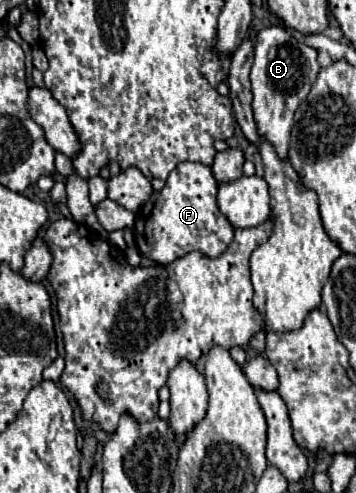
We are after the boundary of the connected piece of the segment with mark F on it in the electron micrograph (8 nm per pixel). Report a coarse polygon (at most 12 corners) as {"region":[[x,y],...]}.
{"region":[[185,161],[137,211],[135,243],[167,265],[219,257],[233,227],[210,166]]}

